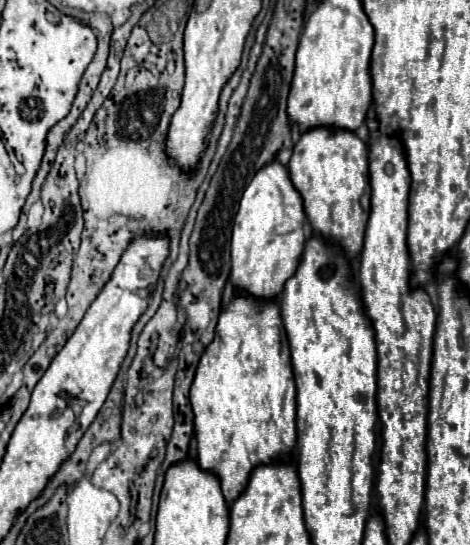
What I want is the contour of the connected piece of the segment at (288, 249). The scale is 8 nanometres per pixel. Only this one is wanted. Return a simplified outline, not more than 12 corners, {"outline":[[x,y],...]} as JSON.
{"outline":[[277,160],[243,192],[237,290],[277,298],[305,246],[305,212]]}

